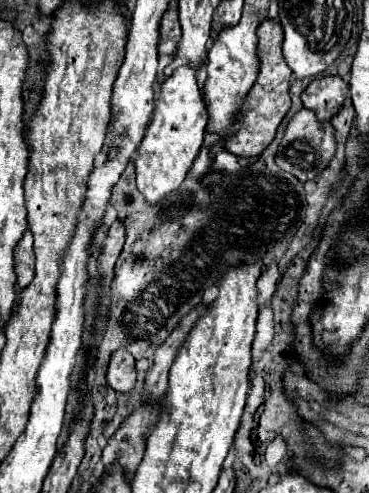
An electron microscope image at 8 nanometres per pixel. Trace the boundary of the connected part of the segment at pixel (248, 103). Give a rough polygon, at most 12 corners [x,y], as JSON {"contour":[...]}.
{"contour":[[281,22],[257,28],[261,72],[225,150],[259,156],[291,108]]}

